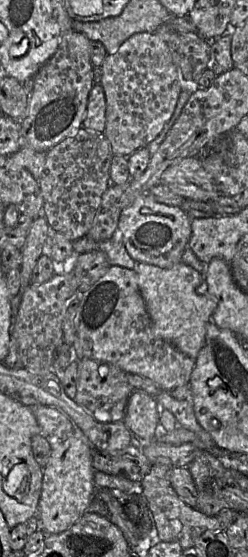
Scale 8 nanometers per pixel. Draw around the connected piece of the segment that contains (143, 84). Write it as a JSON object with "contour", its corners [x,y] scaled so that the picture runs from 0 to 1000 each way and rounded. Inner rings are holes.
{"contour":[[[625,57],[520,66],[464,97],[431,99],[407,124],[431,190],[419,242],[460,278],[520,282],[609,257],[690,214],[734,165],[726,131],[681,81]]]}

